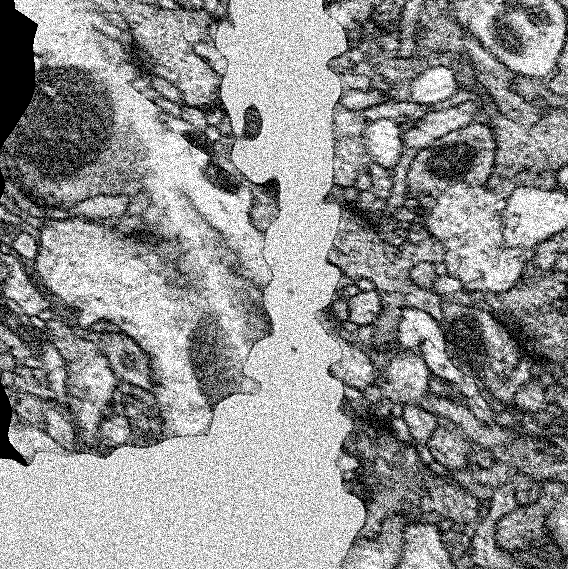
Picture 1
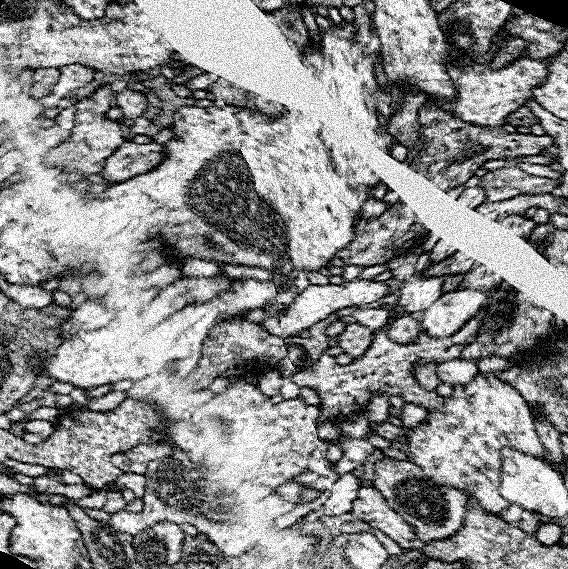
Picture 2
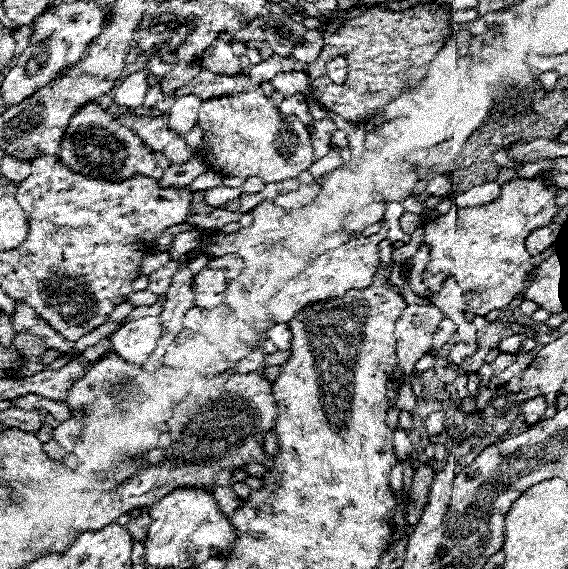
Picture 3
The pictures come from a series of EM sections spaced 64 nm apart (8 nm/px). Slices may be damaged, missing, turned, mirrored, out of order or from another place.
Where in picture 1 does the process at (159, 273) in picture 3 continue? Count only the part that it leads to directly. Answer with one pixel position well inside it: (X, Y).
(423, 273)

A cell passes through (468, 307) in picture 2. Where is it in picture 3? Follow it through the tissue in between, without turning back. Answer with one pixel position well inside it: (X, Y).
(135, 340)

